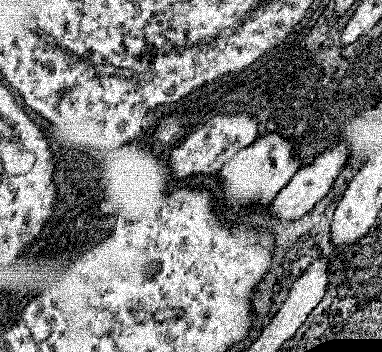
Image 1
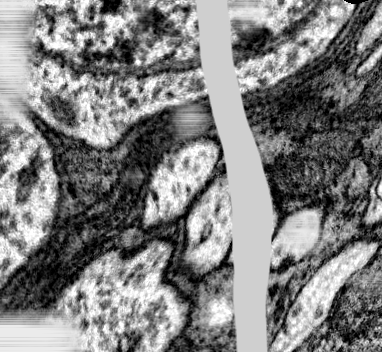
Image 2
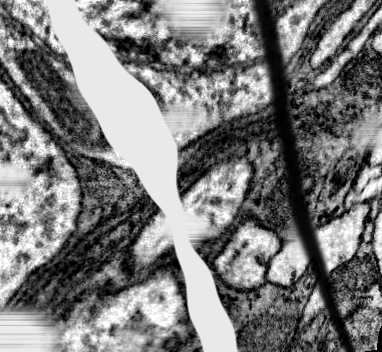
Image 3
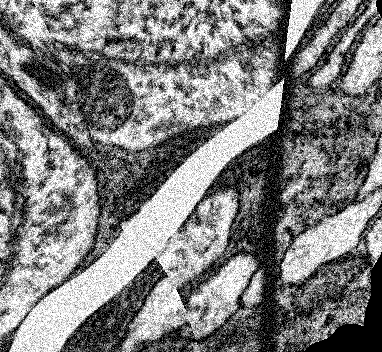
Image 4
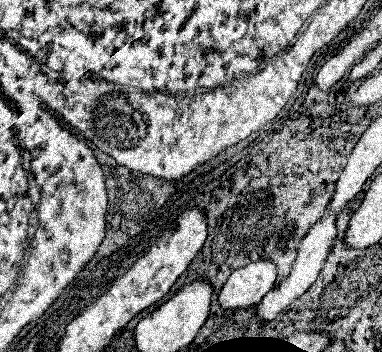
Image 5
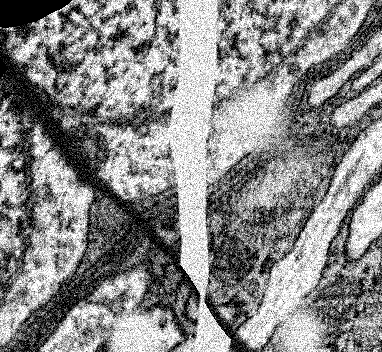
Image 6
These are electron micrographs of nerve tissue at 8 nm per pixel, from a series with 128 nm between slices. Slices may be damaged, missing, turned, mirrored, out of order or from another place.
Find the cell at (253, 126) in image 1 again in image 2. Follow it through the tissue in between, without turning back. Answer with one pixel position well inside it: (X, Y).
(179, 180)

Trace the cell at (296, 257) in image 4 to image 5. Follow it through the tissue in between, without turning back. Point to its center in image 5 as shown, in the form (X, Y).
(369, 225)

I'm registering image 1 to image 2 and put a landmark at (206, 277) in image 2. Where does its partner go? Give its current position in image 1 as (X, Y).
(230, 260)

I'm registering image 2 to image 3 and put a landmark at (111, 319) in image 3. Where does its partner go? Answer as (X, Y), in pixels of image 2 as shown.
(96, 321)

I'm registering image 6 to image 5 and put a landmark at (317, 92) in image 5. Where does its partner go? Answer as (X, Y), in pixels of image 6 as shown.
(305, 103)

